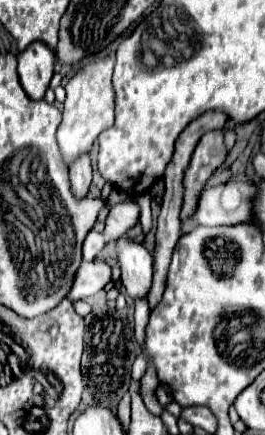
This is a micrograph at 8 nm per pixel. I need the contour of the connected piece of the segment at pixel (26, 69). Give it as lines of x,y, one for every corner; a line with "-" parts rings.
31,43
23,53
17,55
19,81
31,99
43,99
49,81
53,77
55,55
45,43

